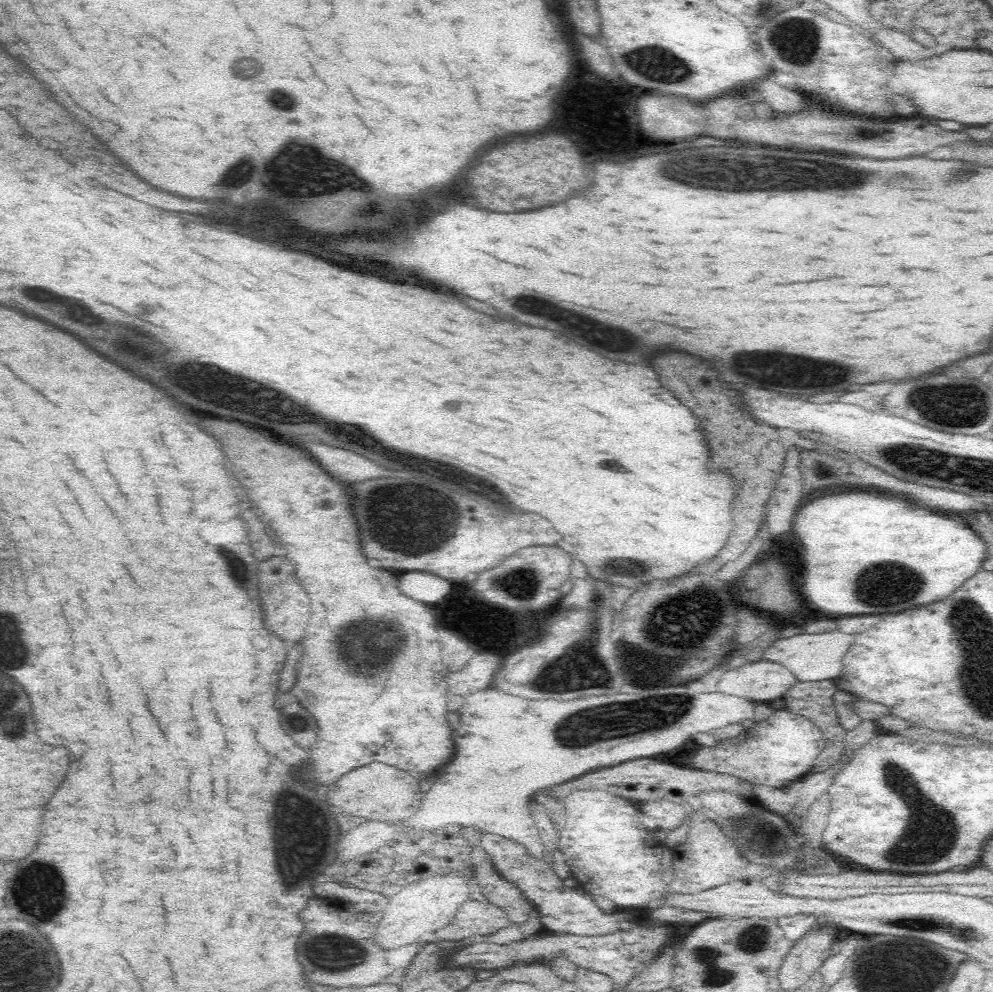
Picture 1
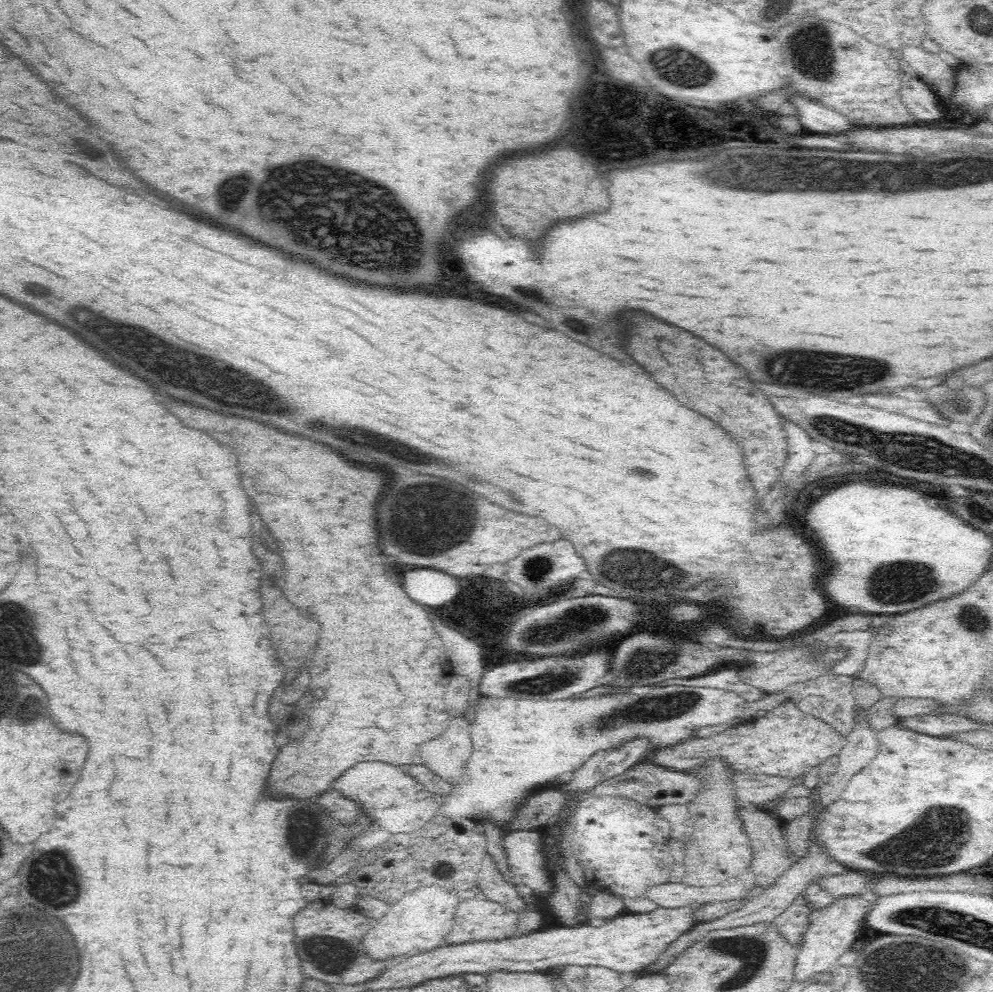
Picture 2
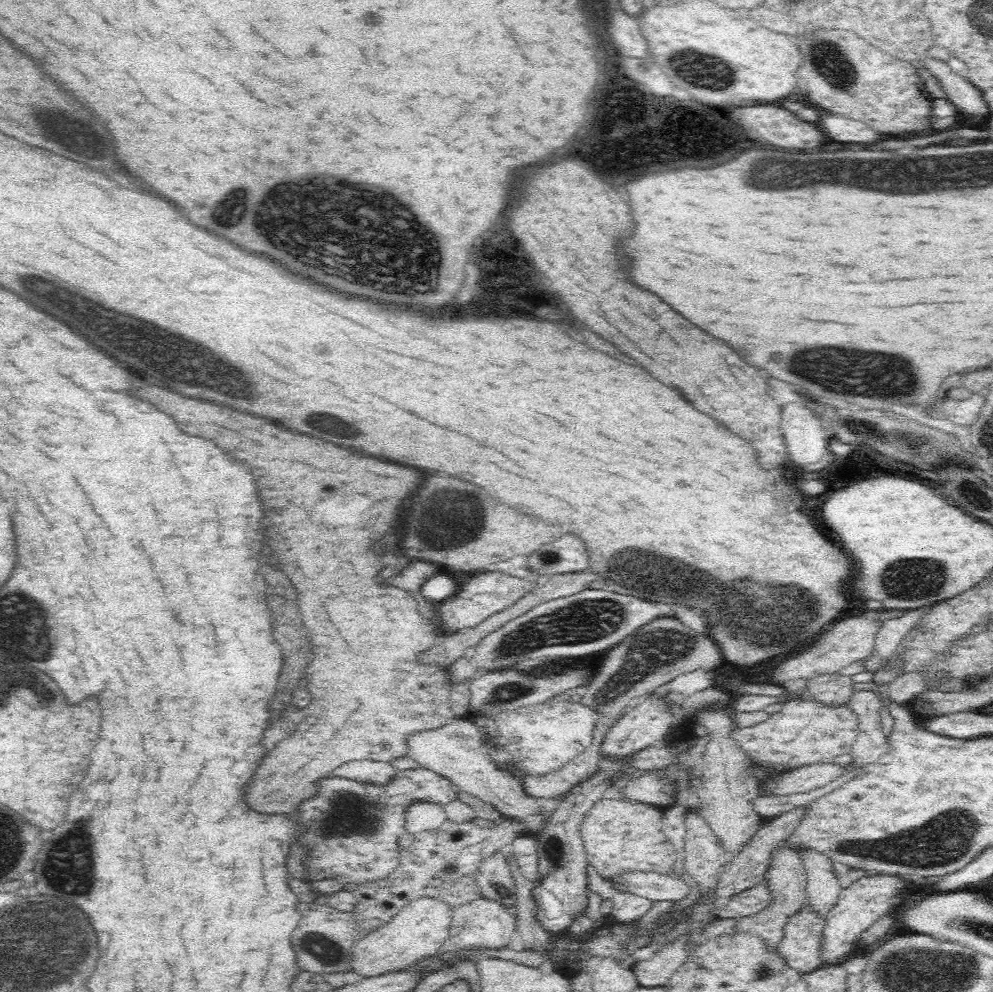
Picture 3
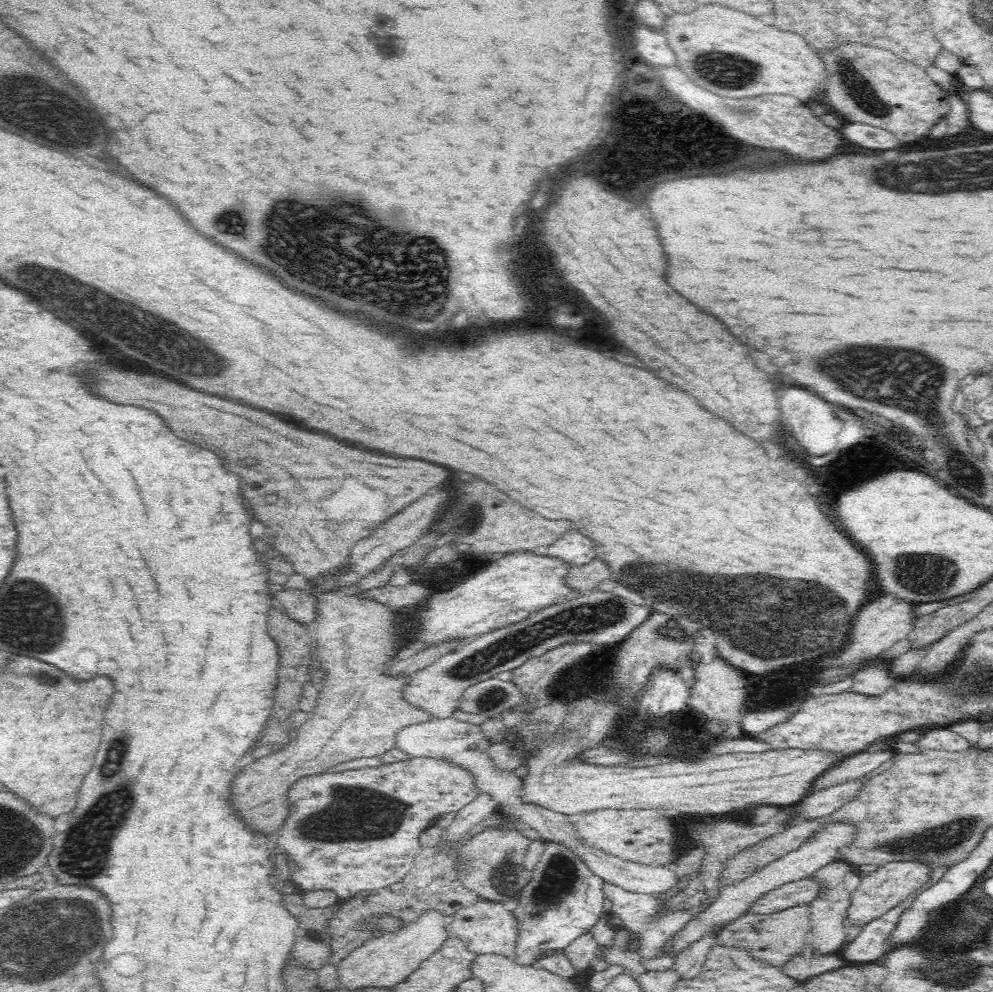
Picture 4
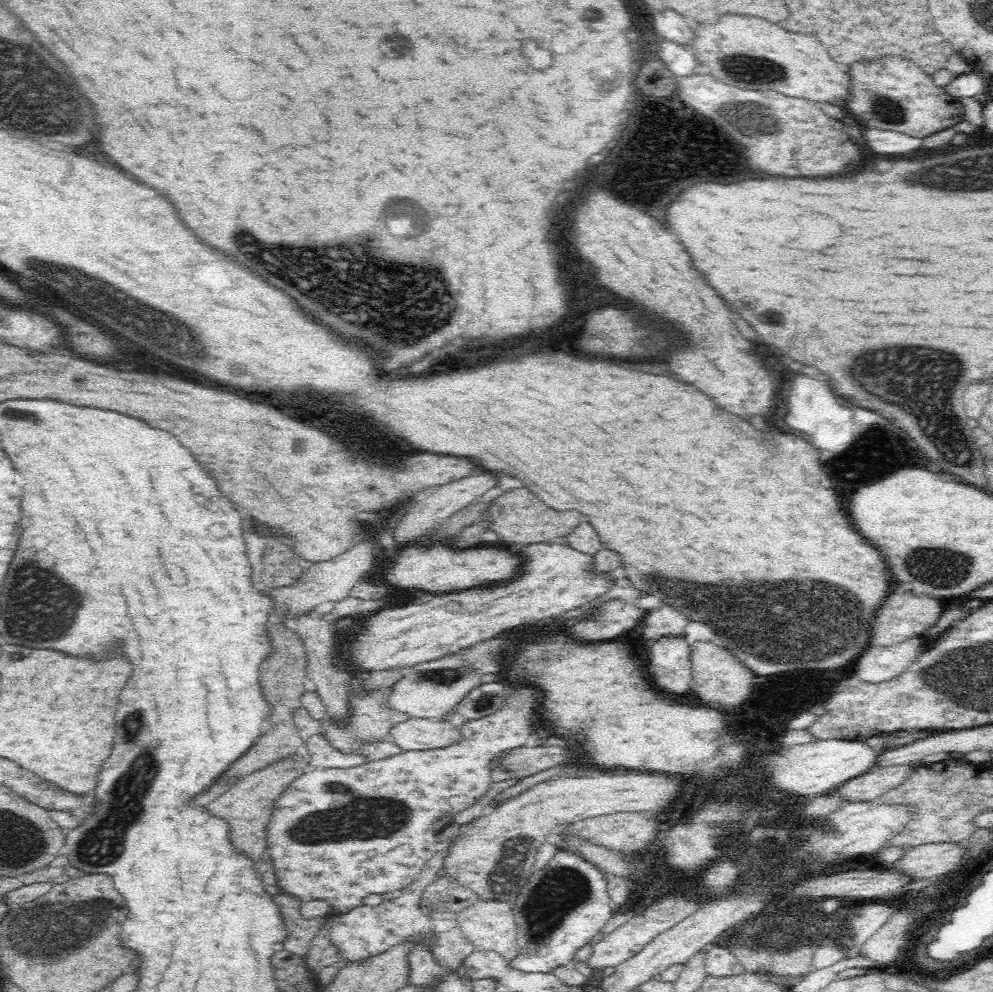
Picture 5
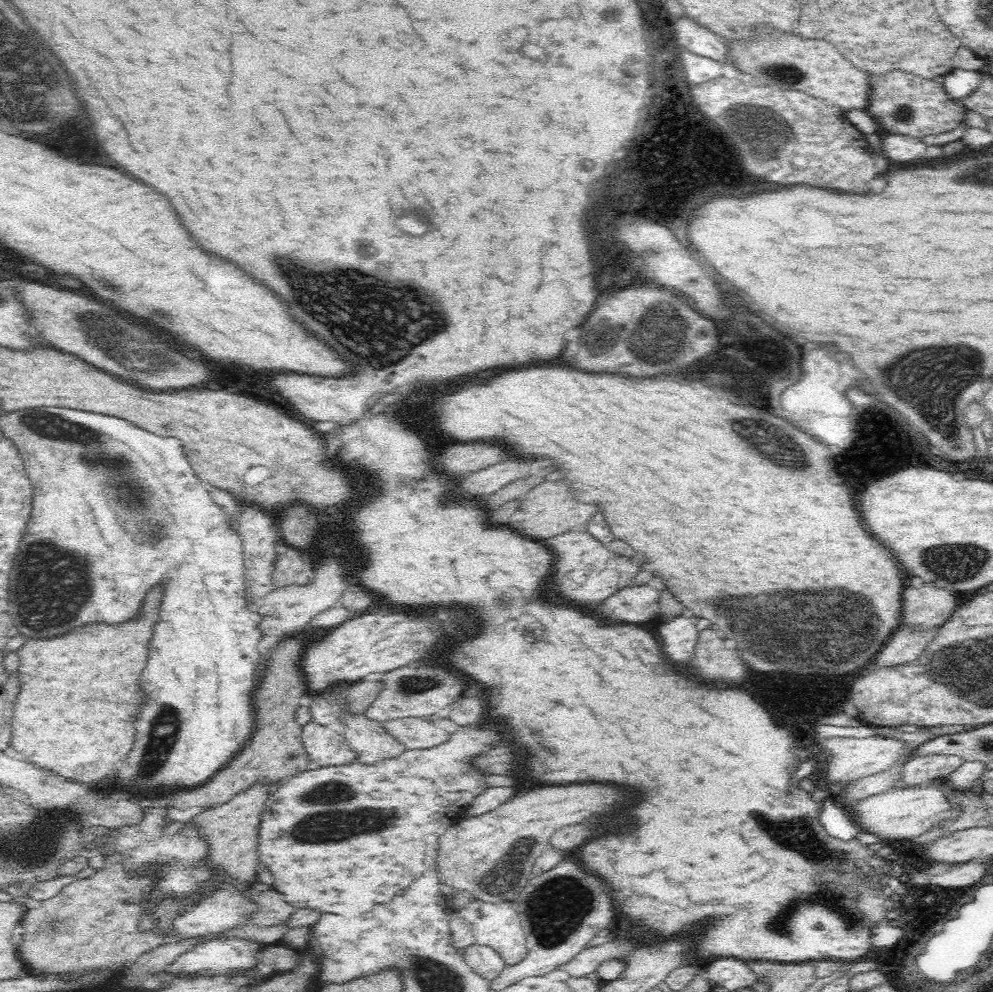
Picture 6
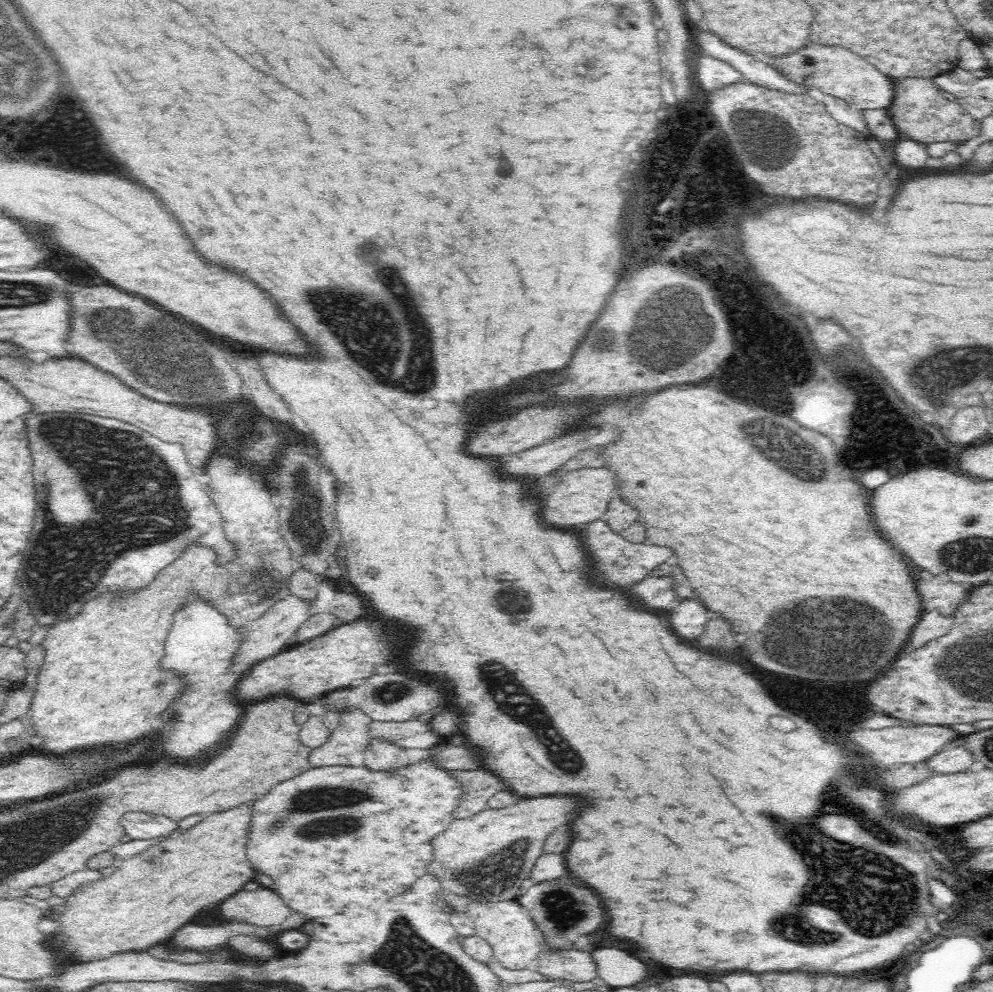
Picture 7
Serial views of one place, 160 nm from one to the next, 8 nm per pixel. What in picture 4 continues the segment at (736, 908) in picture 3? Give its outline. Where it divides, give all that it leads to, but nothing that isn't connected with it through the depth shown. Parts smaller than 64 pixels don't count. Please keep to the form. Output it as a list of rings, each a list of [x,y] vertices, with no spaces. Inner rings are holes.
[[[808,878],[781,884],[778,888],[760,895],[747,908],[746,914],[772,914],[794,905],[810,903],[817,890],[817,884]]]

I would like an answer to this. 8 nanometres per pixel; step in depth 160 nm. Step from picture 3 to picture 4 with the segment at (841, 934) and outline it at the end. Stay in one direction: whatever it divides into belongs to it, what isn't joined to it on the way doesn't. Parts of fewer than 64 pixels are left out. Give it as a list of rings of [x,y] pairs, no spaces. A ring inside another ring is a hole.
[[[894,862],[878,870],[862,874],[861,882],[856,886],[856,890],[850,893],[849,905],[846,909],[843,920],[847,926],[866,926],[872,920],[884,916],[891,908],[899,905],[911,892],[918,887],[922,887],[930,880],[932,869],[920,863]]]

